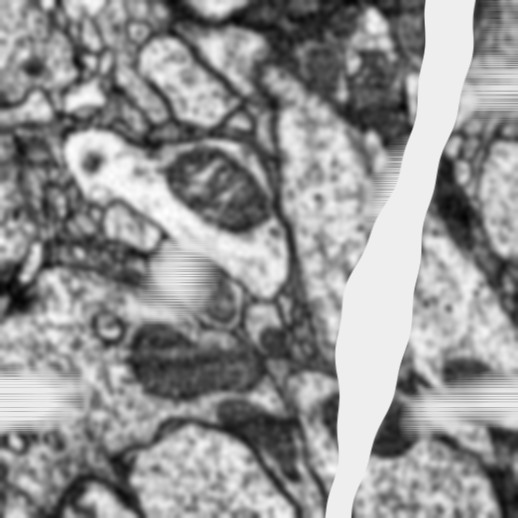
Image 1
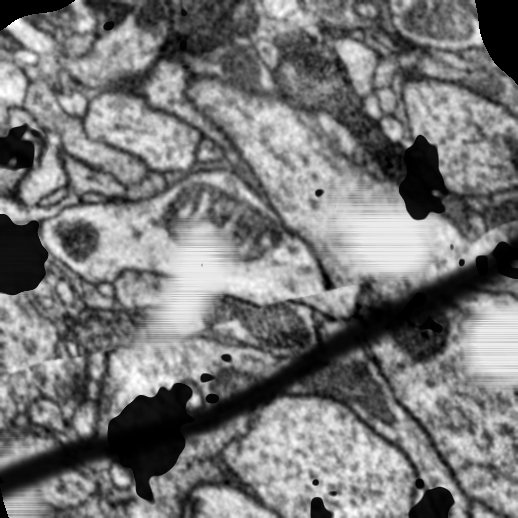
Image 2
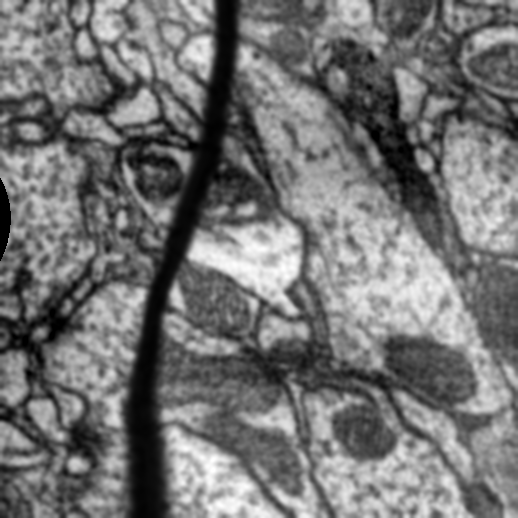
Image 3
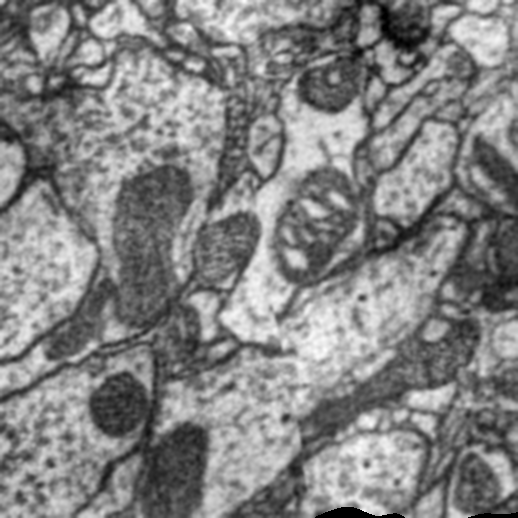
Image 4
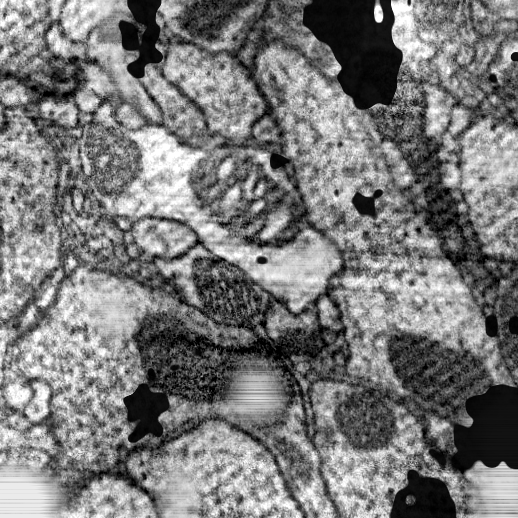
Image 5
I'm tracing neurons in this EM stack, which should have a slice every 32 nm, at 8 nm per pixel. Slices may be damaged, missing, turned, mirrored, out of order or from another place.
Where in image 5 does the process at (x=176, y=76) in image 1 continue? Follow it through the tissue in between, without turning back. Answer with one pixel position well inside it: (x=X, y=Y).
(x=220, y=85)

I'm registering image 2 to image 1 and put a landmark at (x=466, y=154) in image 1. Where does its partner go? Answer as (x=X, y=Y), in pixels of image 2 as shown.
(x=387, y=108)

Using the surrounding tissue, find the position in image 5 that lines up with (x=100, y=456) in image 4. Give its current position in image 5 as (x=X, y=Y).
(x=415, y=448)

